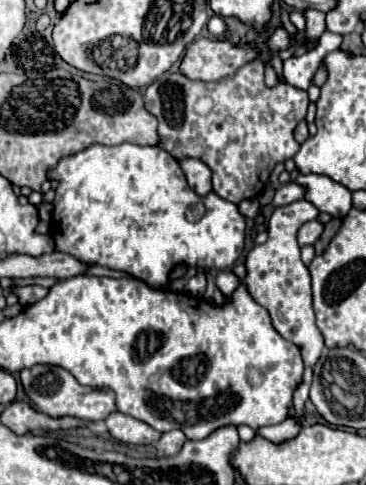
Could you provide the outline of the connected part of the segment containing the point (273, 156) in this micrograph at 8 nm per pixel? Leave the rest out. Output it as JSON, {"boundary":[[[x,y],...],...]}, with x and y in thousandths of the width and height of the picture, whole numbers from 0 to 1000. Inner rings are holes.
{"boundary":[[[697,124],[669,132],[658,144],[648,144],[642,157],[609,161],[598,169],[522,169],[489,148],[451,148],[434,157],[418,173],[396,186],[396,223],[407,235],[418,235],[434,247],[434,297],[451,313],[473,318],[484,330],[505,326],[538,326],[560,334],[582,355],[582,392],[637,416],[653,421],[669,408],[697,408],[719,396],[730,384],[735,359],[746,355],[757,334],[773,334],[784,326],[801,326],[817,309],[811,289],[801,285],[806,260],[833,247],[839,223],[844,223],[844,198],[833,186],[817,186],[784,169],[757,169],[757,177],[730,181],[719,169],[719,128]],[[555,198],[571,198],[582,206],[582,223],[566,235],[533,231],[533,210]]]}

